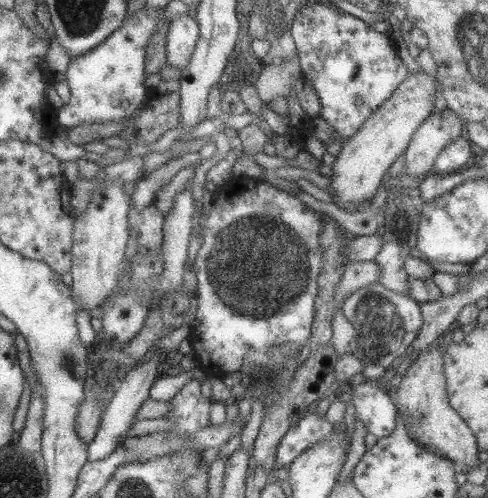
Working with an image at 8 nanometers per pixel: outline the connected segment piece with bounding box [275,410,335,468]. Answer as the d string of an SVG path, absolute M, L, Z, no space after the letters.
M312 410L300 418L297 425L281 438L277 451L275 452L275 463L277 468L289 467L291 462L299 456L301 452L307 451L313 444L326 438L333 432L332 426L321 418L319 414Z

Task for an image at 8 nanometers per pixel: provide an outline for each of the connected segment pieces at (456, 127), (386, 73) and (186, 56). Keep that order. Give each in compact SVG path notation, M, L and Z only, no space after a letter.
M444 109L431 113L411 135L405 148L405 165L400 174L423 178L432 172L437 155L447 144L463 136L463 120L452 110Z
M321 3L303 5L295 13L289 32L296 46L301 76L305 76L311 82L315 95L319 97L321 110L317 116L344 139L353 136L369 115L379 108L391 96L397 85L407 77L406 67L402 64L395 42L389 34L375 31L363 20L345 14L337 6L331 8Z
M186 13L170 20L165 44L169 66L181 70L189 63L198 34L197 21Z

